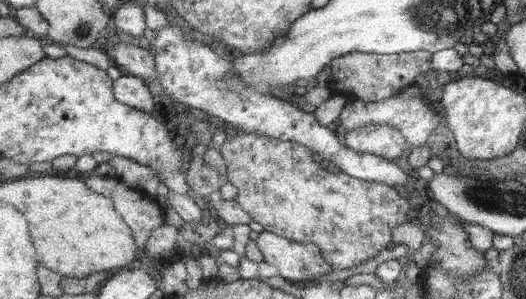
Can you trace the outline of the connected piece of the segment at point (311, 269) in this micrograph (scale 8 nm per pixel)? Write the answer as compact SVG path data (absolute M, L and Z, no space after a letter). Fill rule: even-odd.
M263 231L256 244L264 261L274 265L278 274L292 281L312 280L331 272L332 266L325 260L321 247L312 243L299 243L276 233Z

